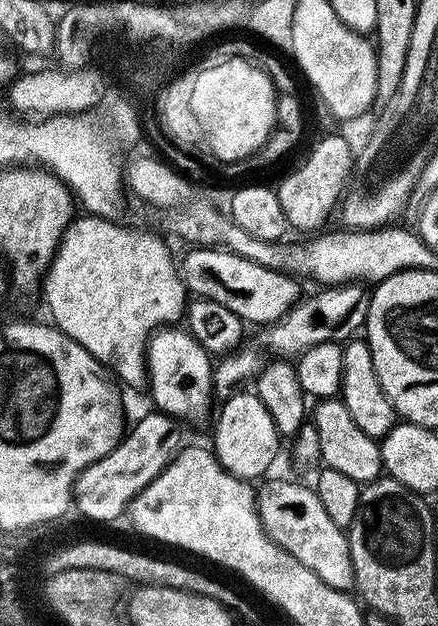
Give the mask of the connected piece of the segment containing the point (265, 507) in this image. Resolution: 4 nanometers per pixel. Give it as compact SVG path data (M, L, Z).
M272 480L269 484L261 483L256 497L256 509L260 515L260 521L264 527L264 533L282 550L294 554L302 566L314 570L322 582L331 588L348 590L354 584L354 570L350 562L350 546L345 529L334 526L334 521L326 515L326 510L322 507L322 502L318 502L318 494L311 487L304 484L295 484L292 480Z

